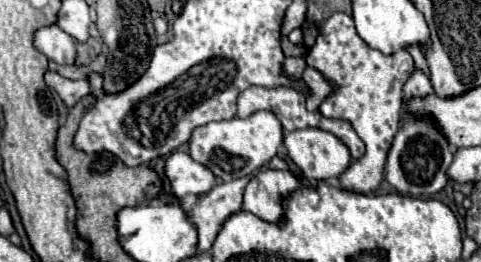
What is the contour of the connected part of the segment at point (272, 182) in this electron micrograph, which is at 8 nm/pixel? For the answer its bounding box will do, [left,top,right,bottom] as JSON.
[244,170,298,224]

